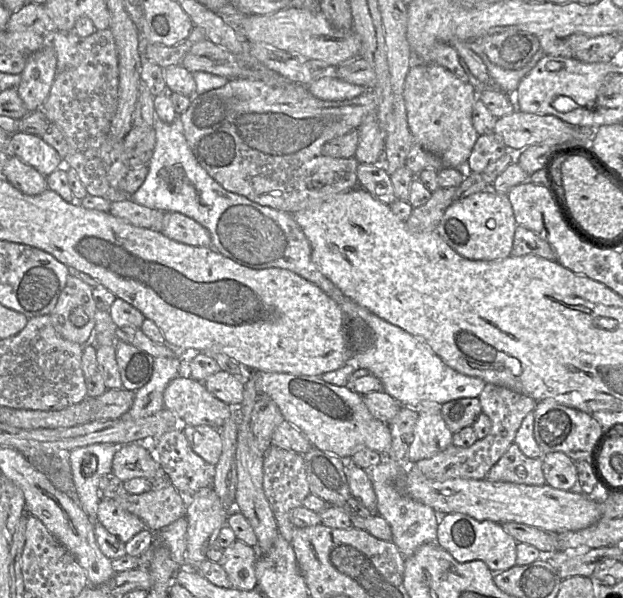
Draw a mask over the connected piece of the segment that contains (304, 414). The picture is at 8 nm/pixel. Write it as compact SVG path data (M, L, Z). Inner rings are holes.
M250 371L258 394L268 395L278 406L283 418L295 426L314 447L342 459L349 459L361 449L369 448L383 456L391 448L391 433L388 423L376 419L366 407L362 395L347 386L327 383L320 376L296 375L280 372Z

